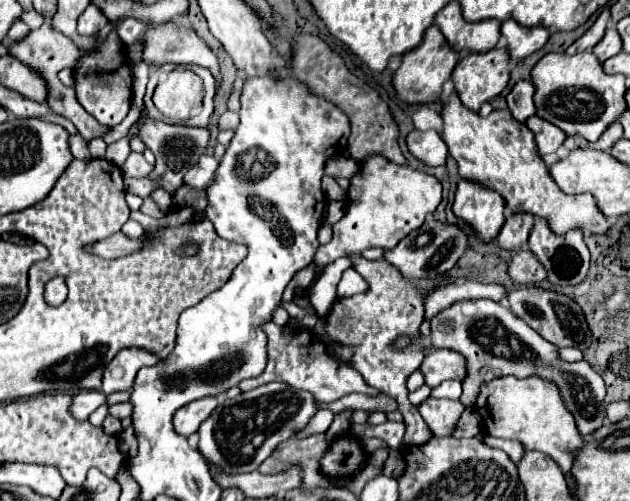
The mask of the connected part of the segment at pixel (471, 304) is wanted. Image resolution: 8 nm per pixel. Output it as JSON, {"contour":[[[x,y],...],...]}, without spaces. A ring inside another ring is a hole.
{"contour":[[[465,299],[437,313],[429,323],[431,323],[433,347],[453,349],[465,357],[465,363],[469,367],[469,379],[463,381],[463,395],[459,399],[465,407],[473,407],[479,385],[489,379],[503,377],[503,375],[517,375],[517,377],[545,375],[545,379],[553,379],[553,383],[561,387],[565,405],[575,415],[577,427],[583,437],[591,435],[597,427],[603,425],[603,419],[605,419],[603,379],[591,369],[587,361],[561,363],[557,359],[557,347],[541,339],[541,335],[533,331],[527,323],[517,319],[509,311],[509,307],[491,299]],[[513,337],[515,337],[515,351],[511,349]]]}

